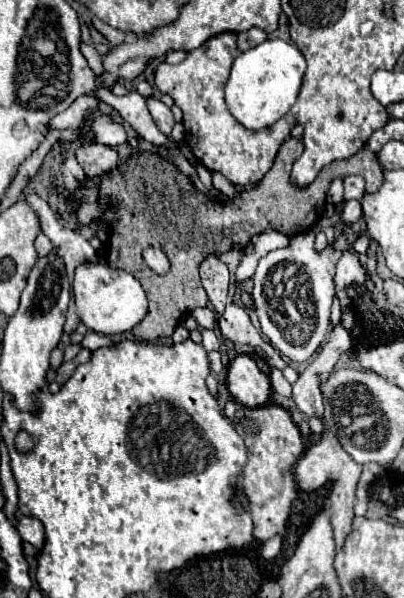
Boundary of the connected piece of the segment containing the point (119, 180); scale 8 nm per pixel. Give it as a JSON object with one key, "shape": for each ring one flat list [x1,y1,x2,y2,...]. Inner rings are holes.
{"shape":[[287,138,265,178,253,190,245,190,239,198,229,200,223,206,209,196,203,198,203,192,193,190,189,178,183,176,175,164,169,164,155,152,133,152,127,162,119,166,119,170,107,174,103,180,93,180,95,184,85,188,85,198,77,210,79,224,87,224,91,218,101,220,101,208,97,206,99,198,117,204,115,212,107,212,107,220,113,222,107,264,111,268,131,272,147,292,149,312,139,322,139,326,133,328,133,334,139,340,157,340,171,336,177,320,183,314,191,312,197,306,207,306,207,294,197,274,197,268,205,256,225,252,233,242,249,244,253,234,269,228,281,230,285,234,309,230,317,222,317,212,323,210,325,194,335,178,359,174,367,182,367,192,377,192,383,184,381,164,377,156,365,146,355,156,325,166,313,184,301,188,289,180,291,164,301,156,301,148,301,138],[149,246,163,250,169,258,171,268,167,274,159,276,145,264,141,254]]}

